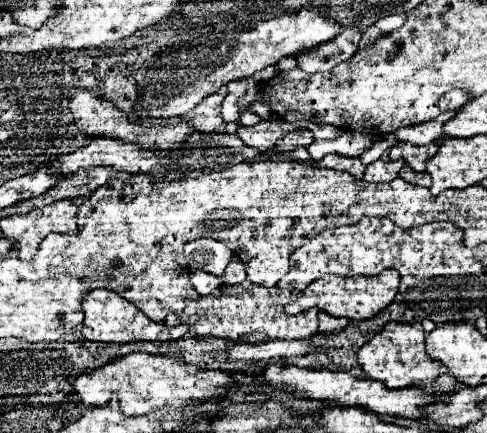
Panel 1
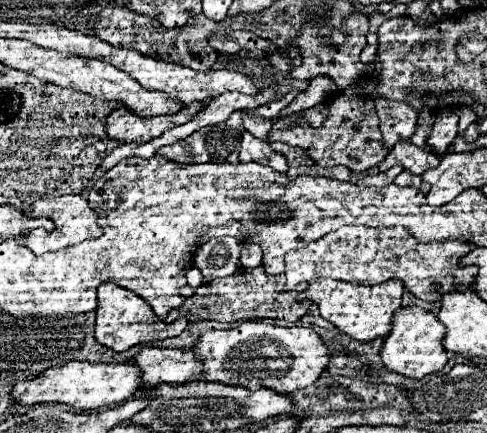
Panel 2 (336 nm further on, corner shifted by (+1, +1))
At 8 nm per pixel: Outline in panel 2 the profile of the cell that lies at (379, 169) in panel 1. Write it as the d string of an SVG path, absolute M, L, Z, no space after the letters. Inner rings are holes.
M392 166L388 172L368 174L368 176L360 178L360 180L362 180L362 184L364 184L364 186L388 186L388 184L392 184L392 182L394 182L394 178L396 178L402 170L404 170L402 166Z

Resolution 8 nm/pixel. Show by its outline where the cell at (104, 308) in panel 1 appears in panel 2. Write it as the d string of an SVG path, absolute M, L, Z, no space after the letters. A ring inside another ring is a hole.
M100 284L98 288L98 308L96 308L96 340L102 346L108 346L116 352L124 352L132 346L142 346L142 344L150 344L156 340L166 340L172 336L180 336L186 330L188 320L184 316L180 316L178 320L174 320L172 324L162 322L154 310L150 308L150 304L140 298L138 294L118 286L118 284Z

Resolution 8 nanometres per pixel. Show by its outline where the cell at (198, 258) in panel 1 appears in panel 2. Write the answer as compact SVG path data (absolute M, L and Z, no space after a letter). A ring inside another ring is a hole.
M214 238L196 250L194 266L200 268L206 280L230 276L240 266L240 250L242 244L236 238Z

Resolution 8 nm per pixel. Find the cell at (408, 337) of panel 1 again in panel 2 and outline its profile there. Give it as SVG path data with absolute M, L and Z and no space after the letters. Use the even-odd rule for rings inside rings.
M420 306L400 308L394 314L394 328L384 340L380 356L390 372L398 372L408 378L424 378L426 374L440 372L448 362L448 354L442 346L444 334L446 334L444 324L432 312L426 312Z

